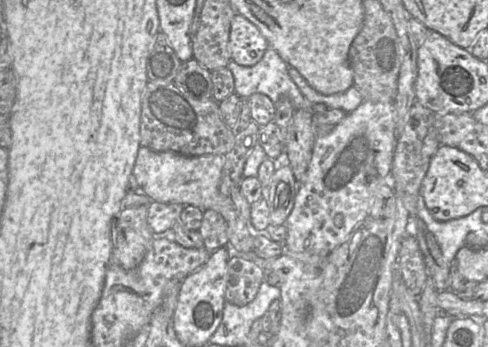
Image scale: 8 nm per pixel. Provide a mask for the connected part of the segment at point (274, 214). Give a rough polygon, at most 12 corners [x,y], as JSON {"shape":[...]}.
{"shape":[[290,166],[274,171],[263,198],[271,226],[285,223],[298,185]]}

